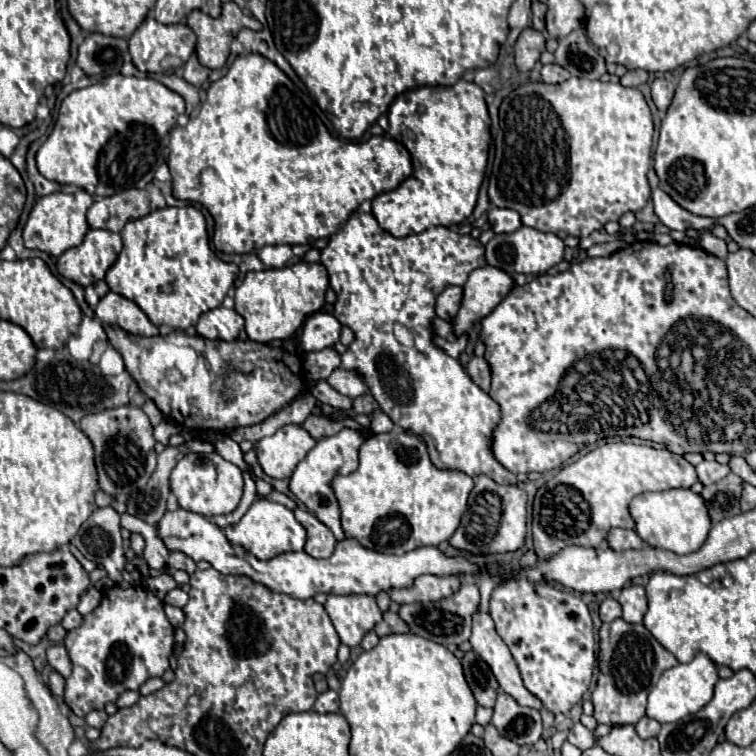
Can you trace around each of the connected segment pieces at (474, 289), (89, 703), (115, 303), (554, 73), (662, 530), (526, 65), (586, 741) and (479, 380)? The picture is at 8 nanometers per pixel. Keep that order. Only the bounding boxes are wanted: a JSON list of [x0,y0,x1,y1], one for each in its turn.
[[454,268,514,336],[64,588,174,716],[96,292,160,336],[540,64,570,84],[630,488,712,554],[514,28,544,72],[568,722,594,750],[468,356,492,392]]

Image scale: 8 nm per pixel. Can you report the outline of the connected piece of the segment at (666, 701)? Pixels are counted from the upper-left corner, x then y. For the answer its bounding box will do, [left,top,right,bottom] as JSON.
[646,654,718,722]

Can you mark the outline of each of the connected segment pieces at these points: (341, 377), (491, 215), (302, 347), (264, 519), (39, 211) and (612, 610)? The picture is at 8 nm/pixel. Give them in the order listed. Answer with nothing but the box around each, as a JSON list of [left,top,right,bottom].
[[328,368,368,400],[488,208,522,234],[296,312,340,352],[224,498,306,560],[24,190,94,256],[600,596,622,622]]

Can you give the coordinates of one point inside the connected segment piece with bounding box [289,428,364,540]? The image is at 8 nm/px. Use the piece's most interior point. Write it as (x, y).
(311, 483)

